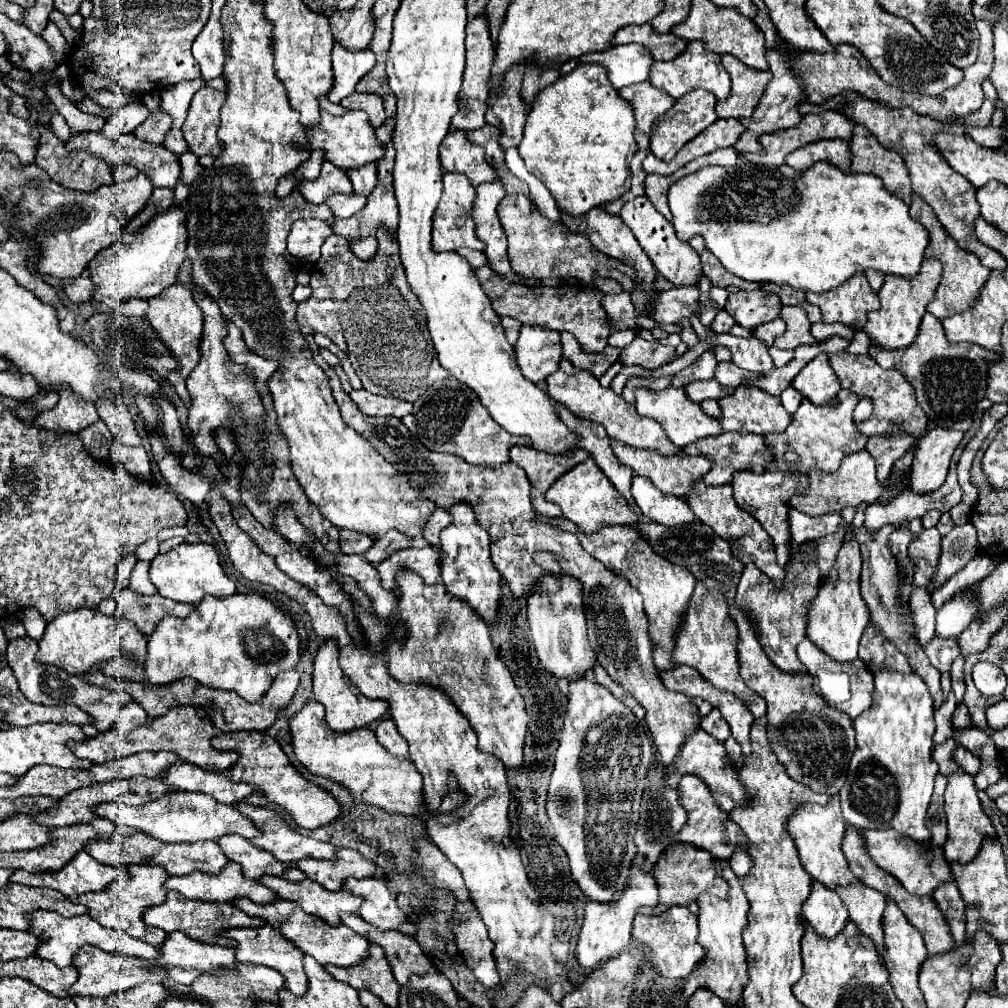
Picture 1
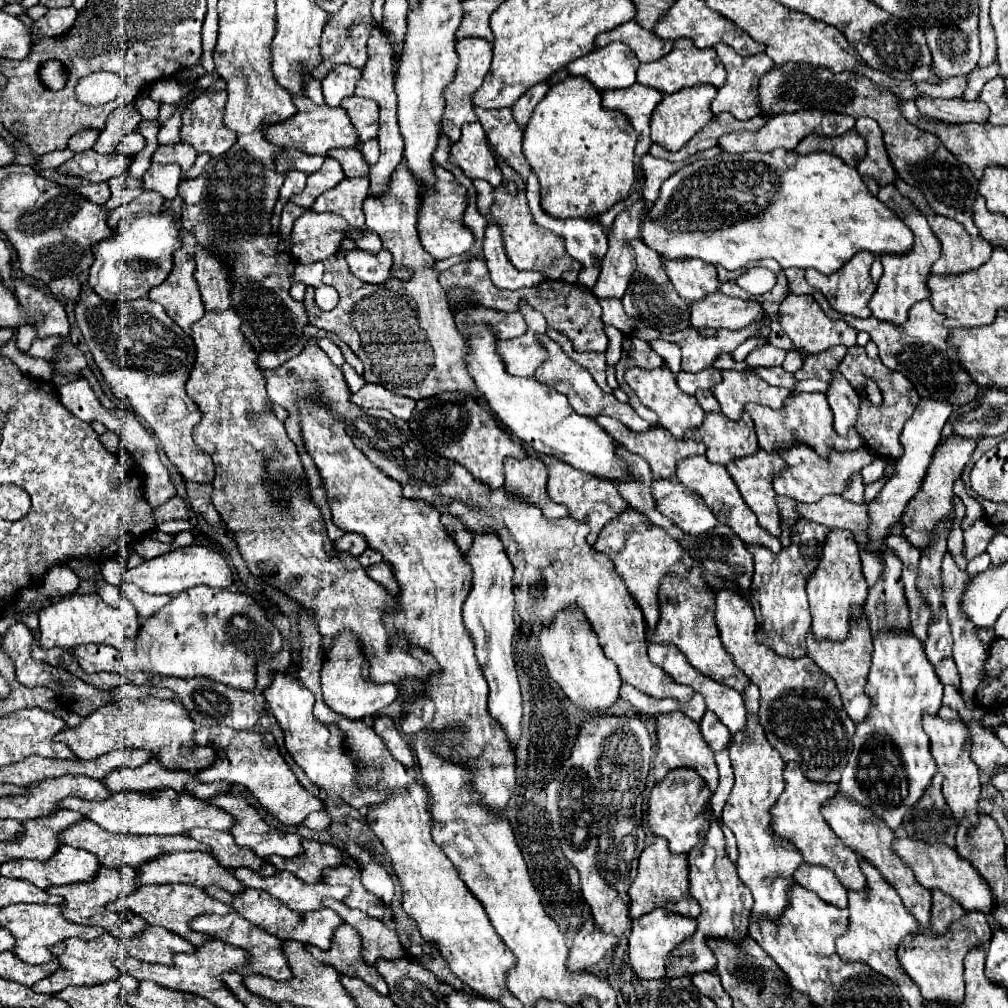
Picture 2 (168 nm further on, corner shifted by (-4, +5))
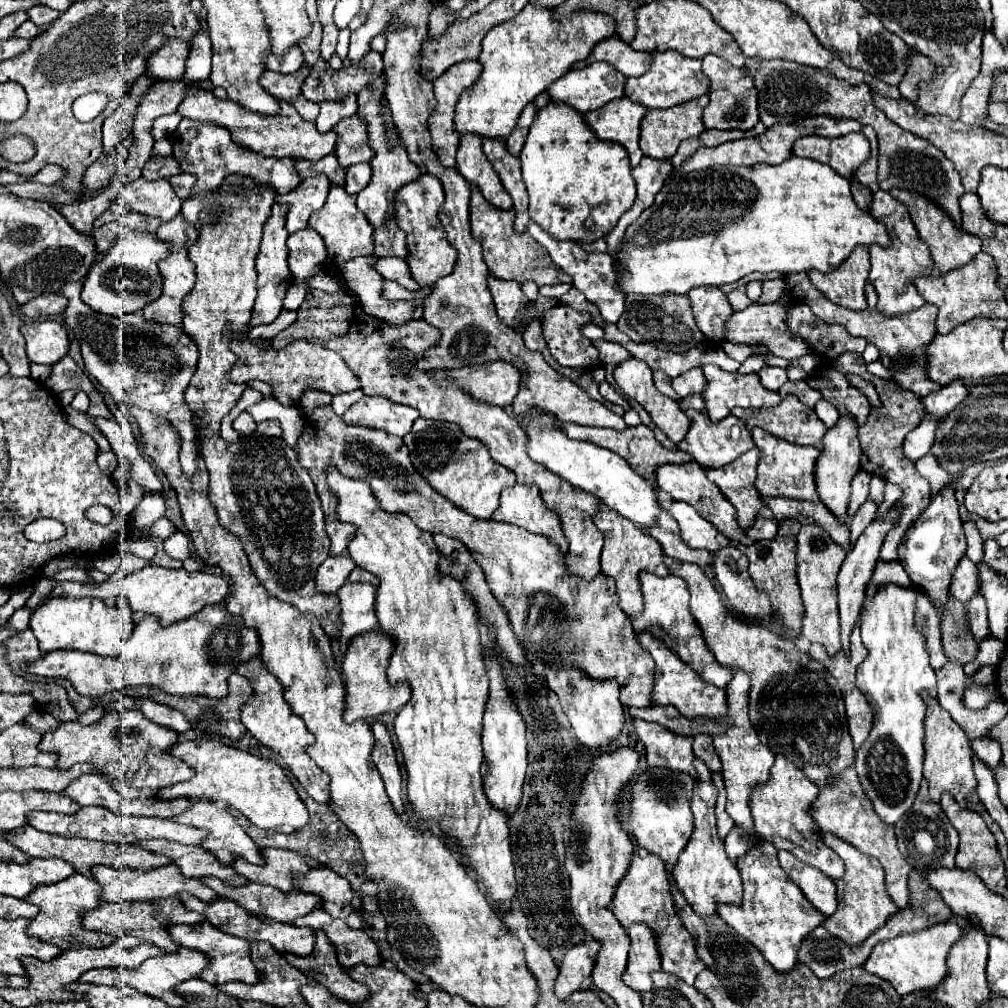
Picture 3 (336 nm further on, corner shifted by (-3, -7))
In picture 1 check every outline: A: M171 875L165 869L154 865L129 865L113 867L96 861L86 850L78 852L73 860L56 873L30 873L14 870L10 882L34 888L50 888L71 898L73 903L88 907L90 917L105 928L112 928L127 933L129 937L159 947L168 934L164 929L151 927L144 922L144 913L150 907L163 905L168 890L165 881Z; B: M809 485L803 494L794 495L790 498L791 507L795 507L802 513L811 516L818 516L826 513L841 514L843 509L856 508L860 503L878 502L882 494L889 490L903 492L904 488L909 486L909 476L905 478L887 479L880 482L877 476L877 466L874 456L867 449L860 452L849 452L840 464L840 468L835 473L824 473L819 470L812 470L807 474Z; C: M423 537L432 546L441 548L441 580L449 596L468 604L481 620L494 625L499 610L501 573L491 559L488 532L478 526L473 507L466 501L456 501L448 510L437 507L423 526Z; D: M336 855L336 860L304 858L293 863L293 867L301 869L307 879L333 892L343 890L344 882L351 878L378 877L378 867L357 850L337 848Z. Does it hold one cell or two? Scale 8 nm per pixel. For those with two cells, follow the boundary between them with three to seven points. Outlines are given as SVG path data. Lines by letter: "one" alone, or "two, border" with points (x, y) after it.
A: two, border (129, 866), (127, 868), (127, 878), (115, 879), (101, 890), (84, 892), (71, 898)
B: one
C: two, border (447, 510), (451, 520), (438, 535), (439, 546)
D: one

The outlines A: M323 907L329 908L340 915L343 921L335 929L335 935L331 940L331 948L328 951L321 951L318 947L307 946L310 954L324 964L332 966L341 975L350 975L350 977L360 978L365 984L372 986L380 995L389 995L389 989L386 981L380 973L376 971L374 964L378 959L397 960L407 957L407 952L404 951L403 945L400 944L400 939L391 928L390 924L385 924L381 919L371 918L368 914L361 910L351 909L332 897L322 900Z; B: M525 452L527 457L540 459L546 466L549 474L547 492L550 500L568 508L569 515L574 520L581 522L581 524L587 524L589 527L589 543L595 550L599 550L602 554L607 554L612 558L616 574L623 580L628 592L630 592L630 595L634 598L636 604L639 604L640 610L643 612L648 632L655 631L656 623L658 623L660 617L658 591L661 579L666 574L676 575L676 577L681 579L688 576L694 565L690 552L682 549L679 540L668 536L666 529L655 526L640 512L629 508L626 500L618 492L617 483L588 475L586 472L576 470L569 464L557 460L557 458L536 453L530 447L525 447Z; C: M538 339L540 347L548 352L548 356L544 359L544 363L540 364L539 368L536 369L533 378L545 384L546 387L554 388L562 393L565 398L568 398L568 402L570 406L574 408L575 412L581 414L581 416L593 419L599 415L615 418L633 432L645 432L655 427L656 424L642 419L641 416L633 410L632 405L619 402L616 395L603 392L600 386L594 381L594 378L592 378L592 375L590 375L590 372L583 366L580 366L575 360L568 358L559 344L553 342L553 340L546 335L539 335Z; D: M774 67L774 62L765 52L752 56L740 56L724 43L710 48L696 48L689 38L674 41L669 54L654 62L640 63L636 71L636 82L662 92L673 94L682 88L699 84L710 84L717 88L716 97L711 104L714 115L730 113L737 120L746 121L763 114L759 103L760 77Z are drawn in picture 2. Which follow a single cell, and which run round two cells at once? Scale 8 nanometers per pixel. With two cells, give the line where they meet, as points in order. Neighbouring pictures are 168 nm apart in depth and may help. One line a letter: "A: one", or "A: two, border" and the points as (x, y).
A: two, border (343, 923), (349, 924), (354, 929), (360, 939), (362, 958), (373, 965)
B: two, border (628, 508), (626, 507), (601, 528), (595, 539), (594, 546)
C: one
D: two, border (713, 47), (712, 49), (725, 70), (725, 79), (717, 89)

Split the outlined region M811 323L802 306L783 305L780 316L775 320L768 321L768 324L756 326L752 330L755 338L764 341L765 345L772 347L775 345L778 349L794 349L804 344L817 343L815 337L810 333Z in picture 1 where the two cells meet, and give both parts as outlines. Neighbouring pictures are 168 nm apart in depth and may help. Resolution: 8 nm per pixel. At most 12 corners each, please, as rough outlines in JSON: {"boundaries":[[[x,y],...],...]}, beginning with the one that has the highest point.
{"boundaries":[[[783,305],[785,332],[774,343],[796,350],[817,343],[802,306]],[[778,316],[752,330],[755,338],[772,347],[785,332]]]}

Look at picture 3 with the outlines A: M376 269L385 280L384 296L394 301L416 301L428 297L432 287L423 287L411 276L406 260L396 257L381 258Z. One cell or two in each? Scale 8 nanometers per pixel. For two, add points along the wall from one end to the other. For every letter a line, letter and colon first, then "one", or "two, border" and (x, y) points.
A: two, border (385, 281), (395, 281), (403, 288), (413, 292), (424, 289)

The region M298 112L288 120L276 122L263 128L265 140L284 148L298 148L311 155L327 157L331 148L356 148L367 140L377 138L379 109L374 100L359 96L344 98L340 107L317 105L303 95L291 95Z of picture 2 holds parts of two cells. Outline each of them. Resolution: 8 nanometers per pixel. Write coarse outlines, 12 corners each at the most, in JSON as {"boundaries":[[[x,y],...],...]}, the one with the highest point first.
{"boundaries":[[[291,95],[298,112],[265,140],[327,157],[359,141],[342,107]],[[344,98],[340,107],[356,129],[359,145],[377,138],[374,100]]]}

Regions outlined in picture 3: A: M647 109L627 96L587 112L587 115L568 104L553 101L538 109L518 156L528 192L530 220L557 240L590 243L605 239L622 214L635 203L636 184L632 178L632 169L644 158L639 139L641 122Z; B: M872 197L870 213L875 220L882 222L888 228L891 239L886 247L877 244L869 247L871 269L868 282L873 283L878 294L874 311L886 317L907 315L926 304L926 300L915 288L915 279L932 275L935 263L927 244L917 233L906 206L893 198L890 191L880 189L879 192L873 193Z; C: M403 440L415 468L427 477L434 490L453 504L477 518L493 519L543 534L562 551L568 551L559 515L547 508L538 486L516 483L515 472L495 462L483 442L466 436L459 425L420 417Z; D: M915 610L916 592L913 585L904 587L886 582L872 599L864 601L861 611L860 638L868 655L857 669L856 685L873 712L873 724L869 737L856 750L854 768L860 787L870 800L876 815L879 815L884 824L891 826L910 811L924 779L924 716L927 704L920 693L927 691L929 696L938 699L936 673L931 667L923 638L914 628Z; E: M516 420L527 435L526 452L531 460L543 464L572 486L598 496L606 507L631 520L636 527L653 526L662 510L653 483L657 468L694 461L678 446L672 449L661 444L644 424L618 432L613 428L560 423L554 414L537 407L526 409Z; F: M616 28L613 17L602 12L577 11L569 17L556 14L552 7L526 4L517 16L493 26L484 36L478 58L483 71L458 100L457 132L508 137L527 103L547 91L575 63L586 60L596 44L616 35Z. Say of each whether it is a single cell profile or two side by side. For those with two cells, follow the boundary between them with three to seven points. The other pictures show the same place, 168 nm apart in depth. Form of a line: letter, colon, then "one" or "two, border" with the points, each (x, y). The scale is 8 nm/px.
A: two, border (584, 115), (586, 124), (597, 136), (618, 142), (623, 147), (631, 169)
B: one
C: two, border (515, 483), (506, 487), (499, 494), (498, 505), (489, 516), (490, 518)
D: one
E: two, border (560, 423), (559, 426), (571, 437), (592, 441), (614, 451), (637, 473), (652, 482)
F: one

